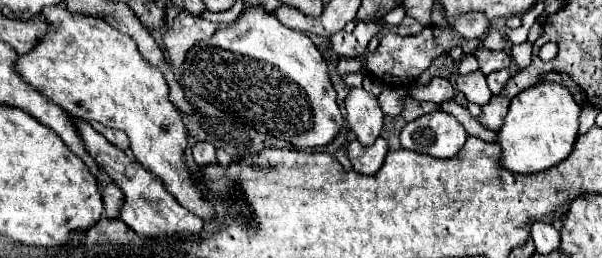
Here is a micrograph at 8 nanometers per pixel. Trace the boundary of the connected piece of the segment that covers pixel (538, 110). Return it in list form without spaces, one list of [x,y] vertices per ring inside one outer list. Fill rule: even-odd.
[[[539,82],[519,92],[509,106],[505,124],[499,130],[499,146],[503,148],[501,164],[517,174],[543,172],[563,162],[579,136],[581,106],[575,102],[569,88],[557,82]]]

